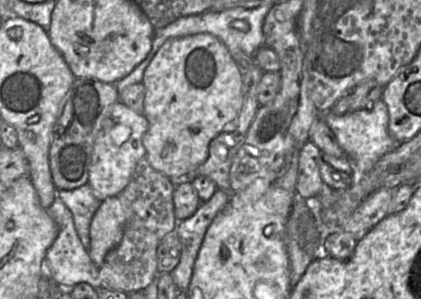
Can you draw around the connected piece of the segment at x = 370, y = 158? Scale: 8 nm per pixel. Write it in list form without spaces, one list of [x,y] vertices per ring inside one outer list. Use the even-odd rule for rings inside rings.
[[[381,99],[374,101],[364,109],[349,111],[343,115],[335,115],[330,112],[321,115],[350,162],[353,171],[353,184],[359,182],[383,155],[391,152],[399,145],[389,134],[388,109]]]

